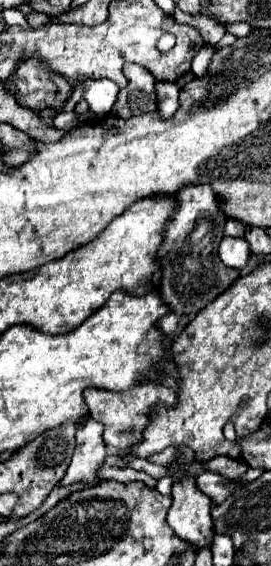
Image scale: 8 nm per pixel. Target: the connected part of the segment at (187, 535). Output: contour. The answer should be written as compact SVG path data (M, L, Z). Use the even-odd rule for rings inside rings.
M192 476L174 482L168 524L180 540L194 544L198 550L210 548L214 542L210 502L212 500L196 488Z

